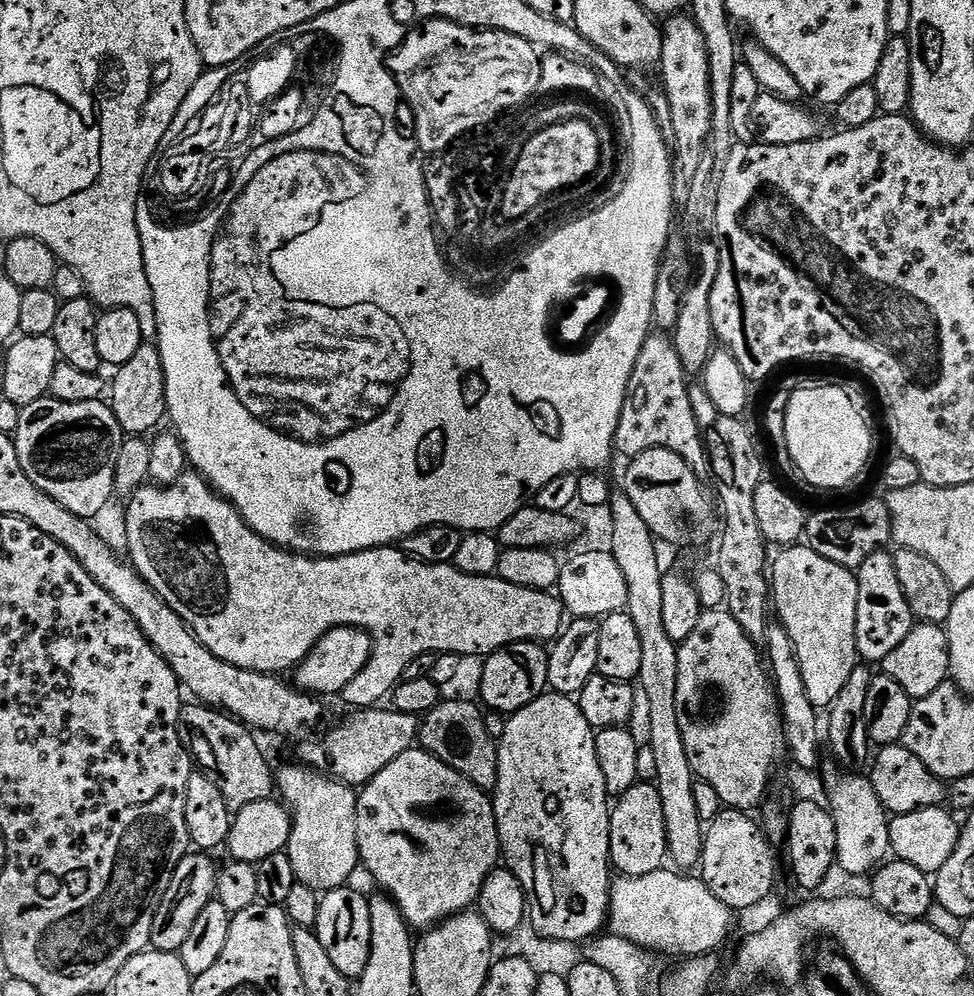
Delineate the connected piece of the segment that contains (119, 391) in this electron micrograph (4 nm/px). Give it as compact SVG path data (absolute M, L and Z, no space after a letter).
M145 342L142 346L138 346L134 358L119 365L115 372L116 377L113 378L112 384L110 380L110 396L112 392L110 407L114 418L118 418L118 426L132 438L144 438L155 433L161 427L159 424L165 423L168 411L166 378L162 370L159 347L155 343Z

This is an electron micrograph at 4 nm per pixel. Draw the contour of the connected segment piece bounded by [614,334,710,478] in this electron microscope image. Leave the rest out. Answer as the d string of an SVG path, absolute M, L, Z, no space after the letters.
M649 334L630 374L624 412L618 418L615 451L625 452L625 457L631 458L651 448L665 448L683 458L696 476L707 477L710 472L708 450L694 418L694 406L690 406L689 387L689 377L671 335Z

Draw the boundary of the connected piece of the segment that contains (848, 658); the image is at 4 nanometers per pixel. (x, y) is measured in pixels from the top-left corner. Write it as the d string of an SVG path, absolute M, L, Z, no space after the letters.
M807 546L785 548L780 557L770 564L770 596L774 601L774 612L779 623L784 625L794 642L798 654L798 666L802 670L802 682L806 682L806 694L817 710L827 710L842 694L842 689L854 674L858 657L856 654L856 611L858 610L858 582L853 569L838 566L830 558L822 558L814 549Z

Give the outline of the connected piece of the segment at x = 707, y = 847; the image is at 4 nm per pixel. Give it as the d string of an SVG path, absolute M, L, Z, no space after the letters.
M721 810L706 824L704 849L698 865L710 894L727 908L756 908L776 888L776 854L763 828L744 810Z

